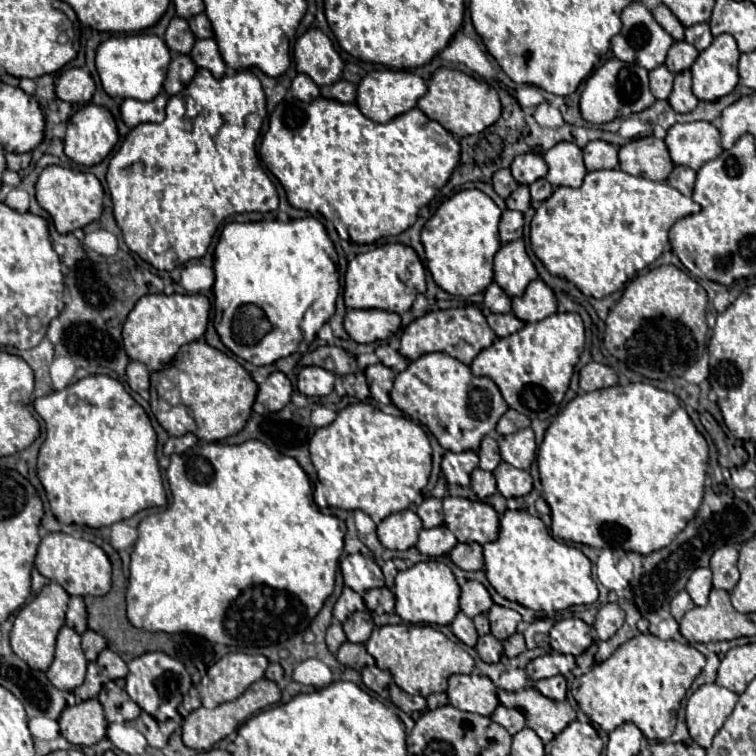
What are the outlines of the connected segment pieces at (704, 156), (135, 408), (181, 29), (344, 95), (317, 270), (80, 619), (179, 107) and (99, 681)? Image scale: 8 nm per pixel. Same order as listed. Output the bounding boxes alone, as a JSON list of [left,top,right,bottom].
[[665,122,723,170],[33,374,167,528],[165,16,193,54],[321,80,355,102],[213,216,339,366],[67,596,87,634],[107,68,279,270],[73,662,105,702]]

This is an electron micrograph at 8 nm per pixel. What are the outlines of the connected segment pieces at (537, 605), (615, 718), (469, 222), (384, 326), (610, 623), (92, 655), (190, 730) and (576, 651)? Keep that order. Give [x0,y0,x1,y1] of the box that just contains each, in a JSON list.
[[483,510,599,612],[575,634,705,740],[421,190,501,296],[343,310,401,344],[593,602,625,640],[81,630,107,660],[183,678,281,752],[550,618,593,655]]

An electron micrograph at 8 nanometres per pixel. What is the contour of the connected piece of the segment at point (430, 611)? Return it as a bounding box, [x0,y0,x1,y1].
[395,560,459,624]

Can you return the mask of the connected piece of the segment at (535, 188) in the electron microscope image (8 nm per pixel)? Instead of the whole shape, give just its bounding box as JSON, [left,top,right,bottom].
[529,178,553,204]

